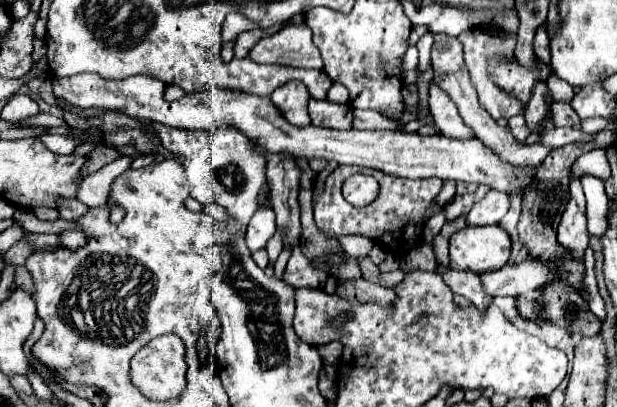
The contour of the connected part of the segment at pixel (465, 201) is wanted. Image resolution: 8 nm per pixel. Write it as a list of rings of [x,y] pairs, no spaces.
[[[478,186],[478,190],[474,194],[466,194],[462,198],[452,198],[446,204],[446,222],[452,222],[452,220],[464,216],[470,210],[470,206],[474,206],[489,190],[488,186]]]

